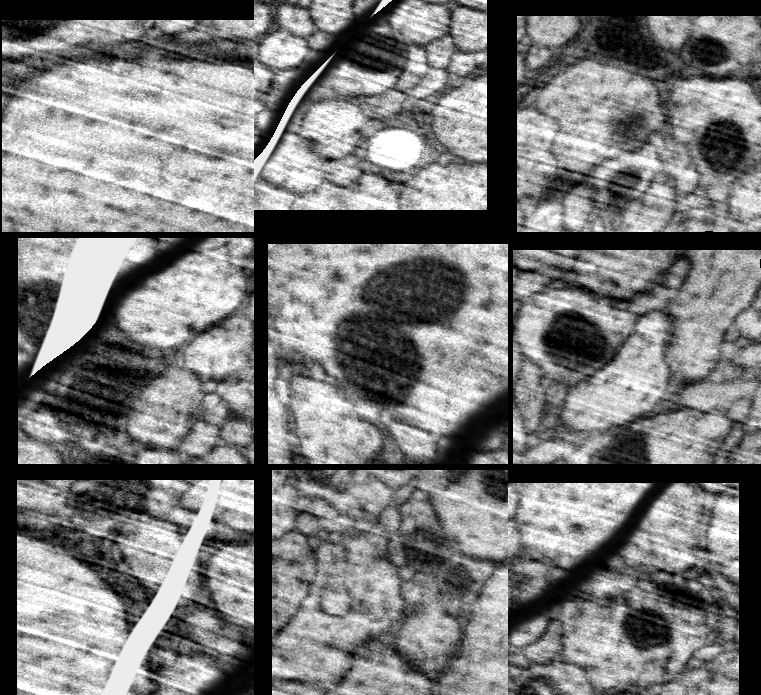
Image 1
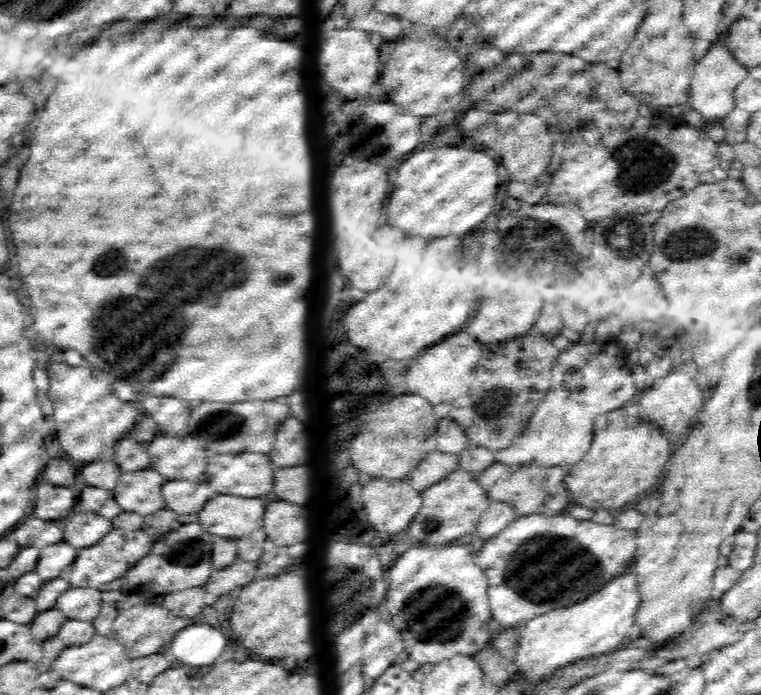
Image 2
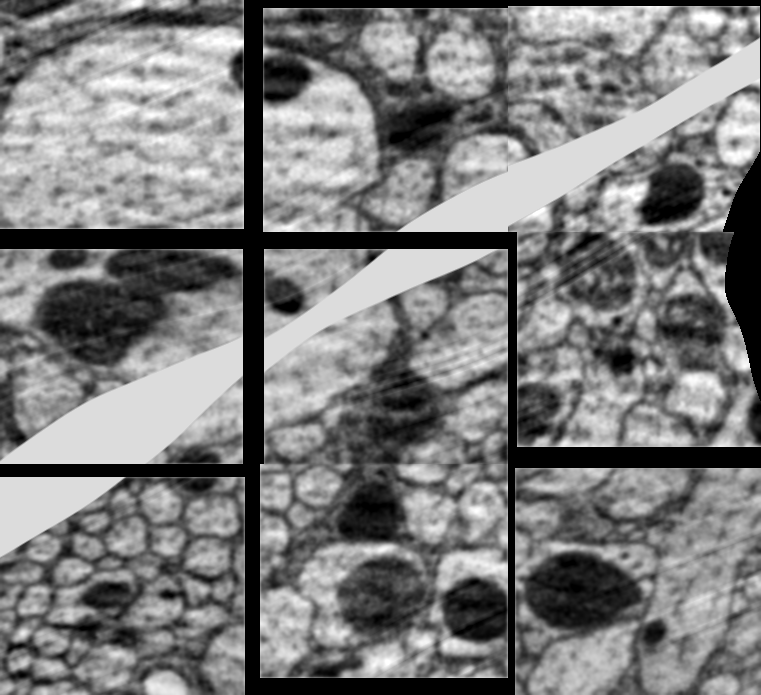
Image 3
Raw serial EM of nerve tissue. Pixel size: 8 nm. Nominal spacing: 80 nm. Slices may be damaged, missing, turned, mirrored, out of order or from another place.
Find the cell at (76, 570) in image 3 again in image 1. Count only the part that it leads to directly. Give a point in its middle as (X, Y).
(285, 49)

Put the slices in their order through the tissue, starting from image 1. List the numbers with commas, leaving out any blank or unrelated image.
1, 2, 3

